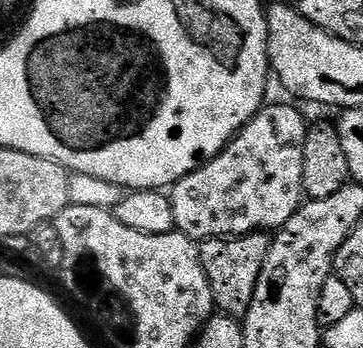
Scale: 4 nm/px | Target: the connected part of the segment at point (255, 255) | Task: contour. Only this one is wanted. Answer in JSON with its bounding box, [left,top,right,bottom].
[199,231,271,321]

